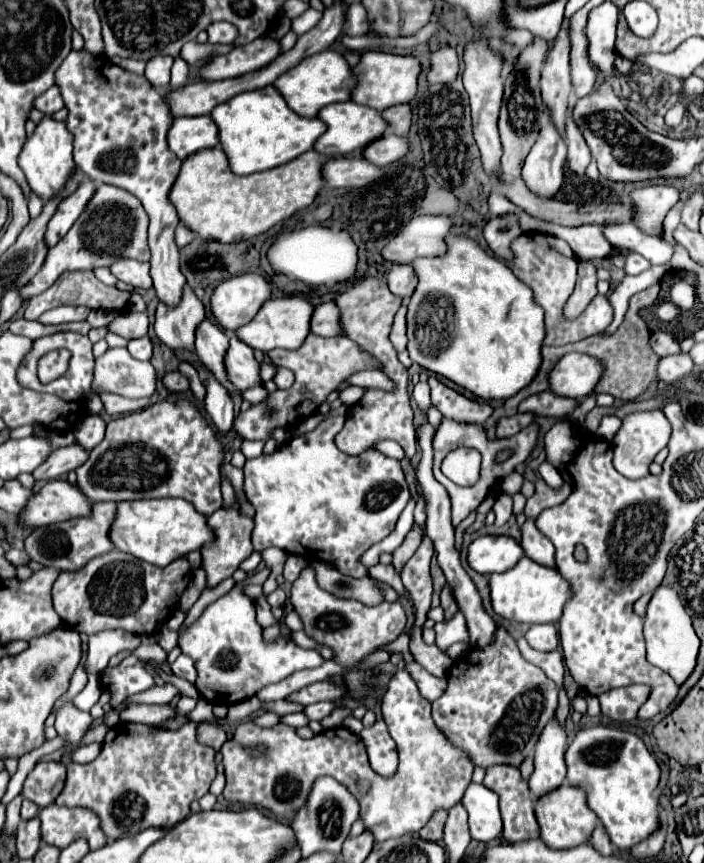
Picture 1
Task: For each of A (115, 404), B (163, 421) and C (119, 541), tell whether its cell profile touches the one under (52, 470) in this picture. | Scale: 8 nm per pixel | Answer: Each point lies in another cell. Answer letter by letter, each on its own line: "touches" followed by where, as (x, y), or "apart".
A: apart
B: touches (85, 460)
C: apart

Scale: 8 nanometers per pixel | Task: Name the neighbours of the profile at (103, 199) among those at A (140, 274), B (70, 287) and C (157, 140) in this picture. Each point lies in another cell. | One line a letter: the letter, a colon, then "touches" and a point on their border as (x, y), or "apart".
A: touches (128, 258)
B: touches (57, 278)
C: touches (142, 206)

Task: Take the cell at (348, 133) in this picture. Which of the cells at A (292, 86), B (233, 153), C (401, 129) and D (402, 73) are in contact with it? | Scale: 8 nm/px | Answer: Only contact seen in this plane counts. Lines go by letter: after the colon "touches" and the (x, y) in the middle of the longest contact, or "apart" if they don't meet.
A: touches (331, 104)
B: touches (323, 132)
C: touches (385, 120)
D: touches (366, 105)

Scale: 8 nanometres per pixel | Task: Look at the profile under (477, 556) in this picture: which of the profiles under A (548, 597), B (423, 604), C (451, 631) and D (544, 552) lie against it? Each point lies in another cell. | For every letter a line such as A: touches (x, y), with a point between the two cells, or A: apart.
A: touches (507, 569)
B: apart
C: apart
D: touches (523, 549)

